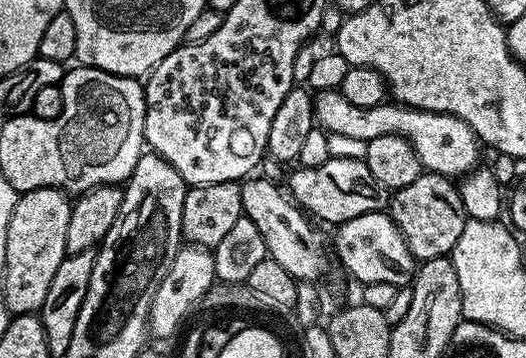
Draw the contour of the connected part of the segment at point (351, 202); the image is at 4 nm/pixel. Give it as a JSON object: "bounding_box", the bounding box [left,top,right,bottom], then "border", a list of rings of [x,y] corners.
{"bounding_box":[288,156,387,226],"border":[[[330,156],[323,166],[294,168],[289,176],[288,195],[314,221],[326,220],[330,226],[336,226],[351,218],[359,218],[359,214],[380,212],[386,207],[387,189],[371,178],[371,170],[367,170],[364,160]]]}

